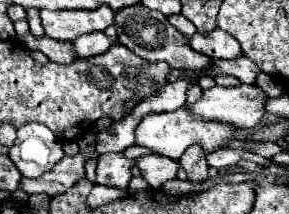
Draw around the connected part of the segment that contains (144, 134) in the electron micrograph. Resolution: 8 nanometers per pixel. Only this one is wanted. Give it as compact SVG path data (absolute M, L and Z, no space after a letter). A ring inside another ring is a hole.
M182 107L172 113L146 115L136 127L136 143L142 147L148 147L154 153L160 153L178 161L190 145L200 145L204 153L212 153L216 149L226 147L228 141L234 137L234 131L236 129L232 125L222 125L222 121L202 121L202 117L194 117L190 109Z

